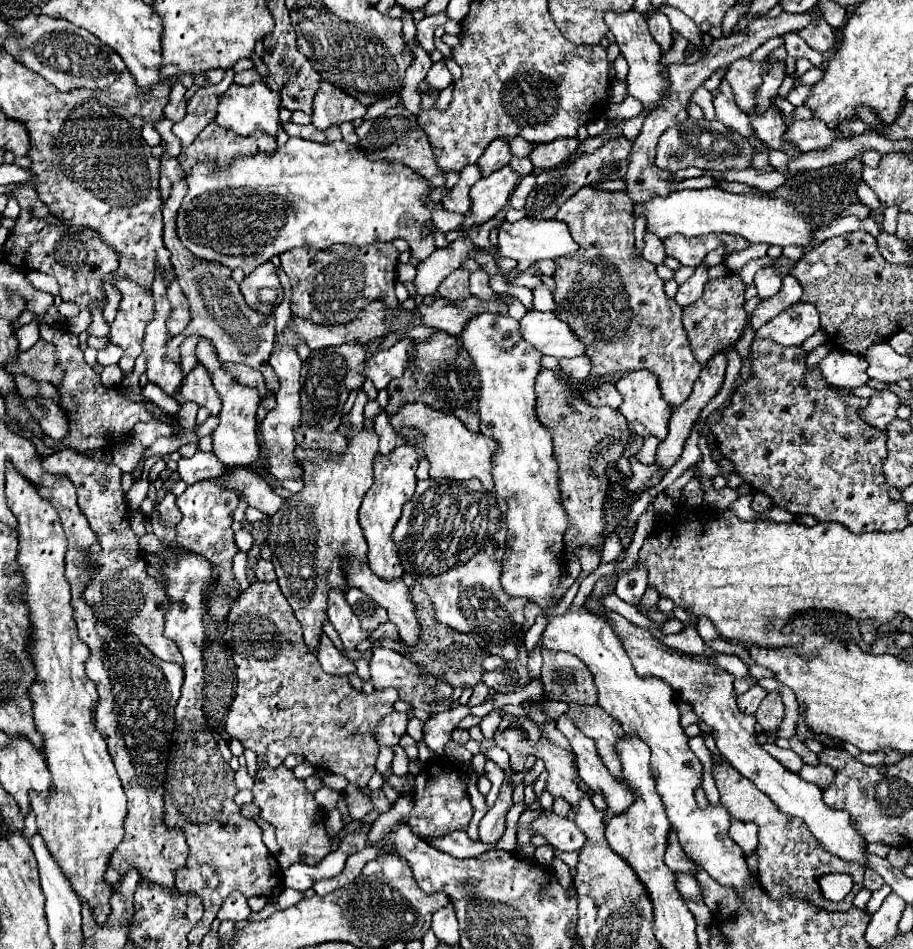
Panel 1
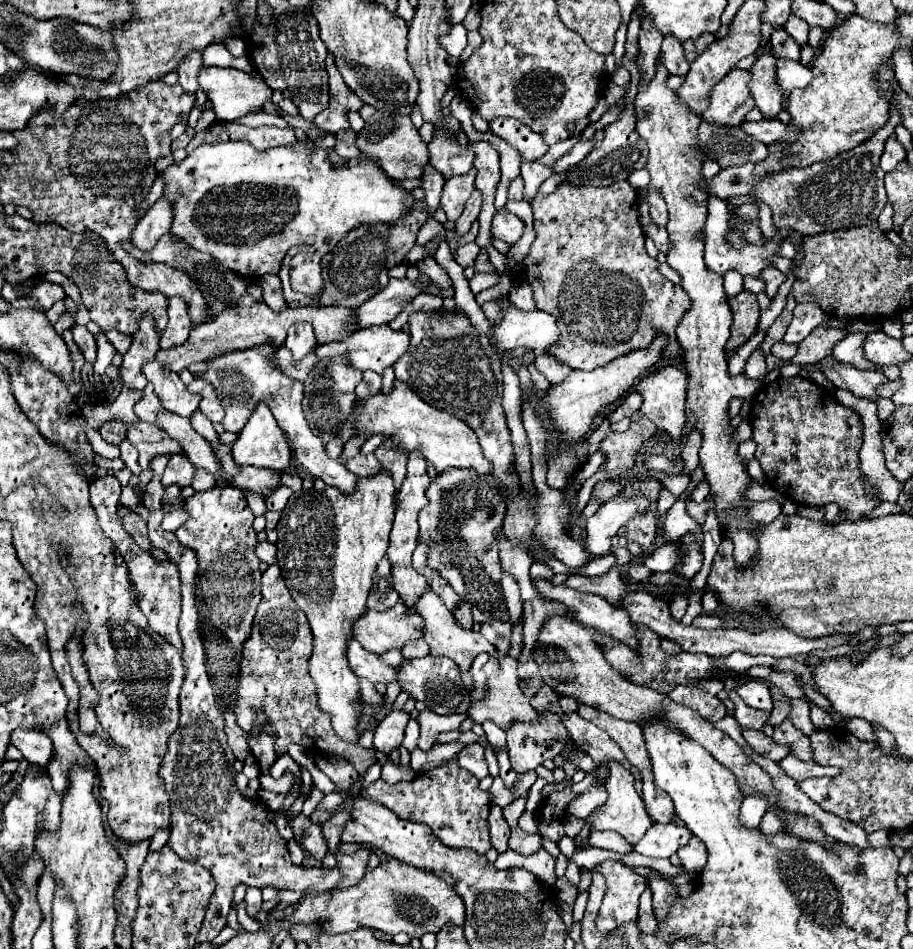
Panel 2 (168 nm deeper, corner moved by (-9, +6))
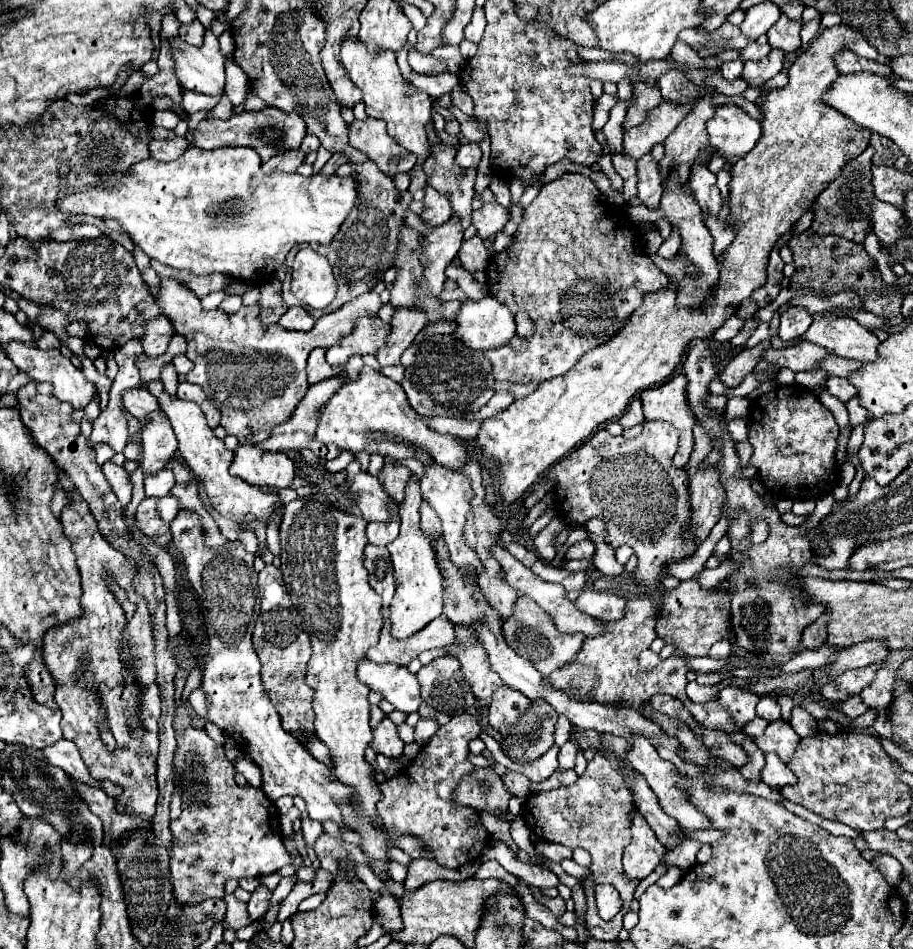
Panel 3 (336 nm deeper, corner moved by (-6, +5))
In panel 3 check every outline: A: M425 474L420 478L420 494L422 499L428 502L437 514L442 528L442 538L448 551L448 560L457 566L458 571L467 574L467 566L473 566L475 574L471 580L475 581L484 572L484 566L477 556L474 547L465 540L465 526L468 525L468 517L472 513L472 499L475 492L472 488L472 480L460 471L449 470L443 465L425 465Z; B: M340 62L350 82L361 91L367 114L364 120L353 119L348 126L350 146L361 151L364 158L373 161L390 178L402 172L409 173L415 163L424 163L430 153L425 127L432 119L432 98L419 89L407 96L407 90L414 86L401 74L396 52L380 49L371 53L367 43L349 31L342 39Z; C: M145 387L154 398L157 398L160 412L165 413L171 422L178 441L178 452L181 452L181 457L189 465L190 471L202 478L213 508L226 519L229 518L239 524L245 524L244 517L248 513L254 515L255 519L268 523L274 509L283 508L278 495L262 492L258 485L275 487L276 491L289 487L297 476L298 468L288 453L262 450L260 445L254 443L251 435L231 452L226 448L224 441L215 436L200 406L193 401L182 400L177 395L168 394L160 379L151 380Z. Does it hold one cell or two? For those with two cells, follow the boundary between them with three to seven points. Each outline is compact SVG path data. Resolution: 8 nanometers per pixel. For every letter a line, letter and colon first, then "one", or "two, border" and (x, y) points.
A: one
B: two, border (367, 117), (381, 118), (386, 124), (387, 132), (416, 158), (416, 162)
C: two, border (234, 452), (229, 472), (244, 479), (249, 484), (257, 485)

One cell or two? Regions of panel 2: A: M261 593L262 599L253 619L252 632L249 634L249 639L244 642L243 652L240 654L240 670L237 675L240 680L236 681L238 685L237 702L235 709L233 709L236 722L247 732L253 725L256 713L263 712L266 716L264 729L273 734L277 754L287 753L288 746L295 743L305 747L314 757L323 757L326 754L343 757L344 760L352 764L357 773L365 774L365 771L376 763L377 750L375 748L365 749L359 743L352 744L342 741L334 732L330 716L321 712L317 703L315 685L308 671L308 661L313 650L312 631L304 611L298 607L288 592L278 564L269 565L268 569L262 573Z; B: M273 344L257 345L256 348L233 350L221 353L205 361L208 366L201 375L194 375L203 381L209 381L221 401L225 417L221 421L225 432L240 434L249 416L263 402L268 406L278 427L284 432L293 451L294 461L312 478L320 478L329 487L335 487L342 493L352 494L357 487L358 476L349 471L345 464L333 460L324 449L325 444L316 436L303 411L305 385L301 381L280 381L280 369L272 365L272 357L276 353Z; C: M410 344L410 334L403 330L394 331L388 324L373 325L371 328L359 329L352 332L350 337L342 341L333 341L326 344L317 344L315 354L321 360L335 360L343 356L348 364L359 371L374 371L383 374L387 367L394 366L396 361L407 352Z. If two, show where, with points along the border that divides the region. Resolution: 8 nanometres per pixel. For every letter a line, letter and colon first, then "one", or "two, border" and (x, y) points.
A: one
B: one
C: one

